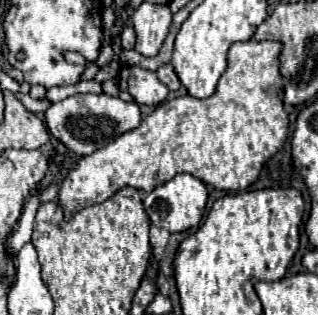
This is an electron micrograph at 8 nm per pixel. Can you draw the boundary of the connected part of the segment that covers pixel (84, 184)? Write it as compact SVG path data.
M276 40L232 44L228 68L210 98L198 100L186 94L166 100L156 106L138 128L74 162L58 192L58 202L64 206L66 216L74 210L108 200L122 186L152 192L156 186L182 172L226 192L240 192L254 184L264 162L274 156L288 138L288 114L282 102L284 86L278 60L280 52L282 42Z

